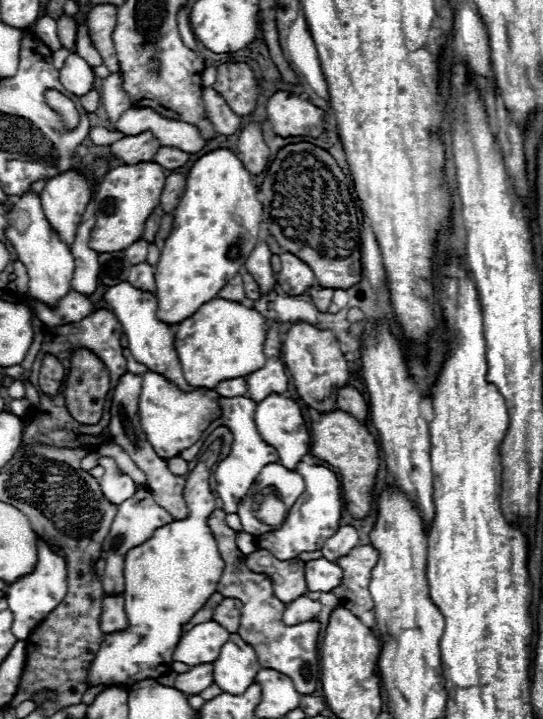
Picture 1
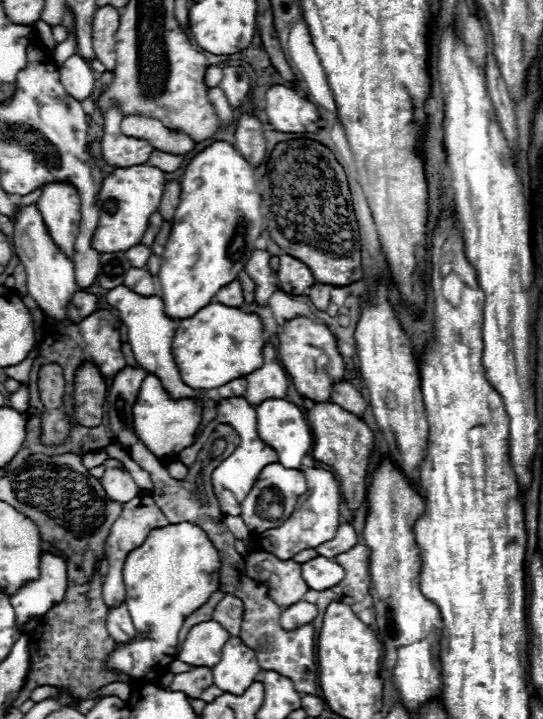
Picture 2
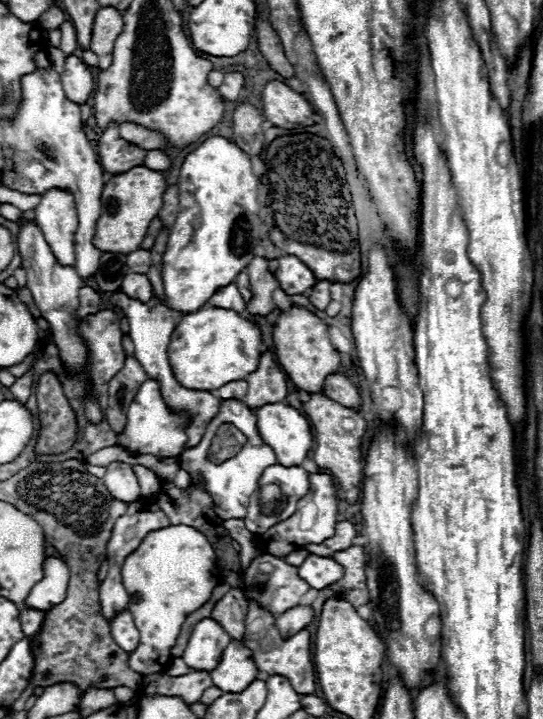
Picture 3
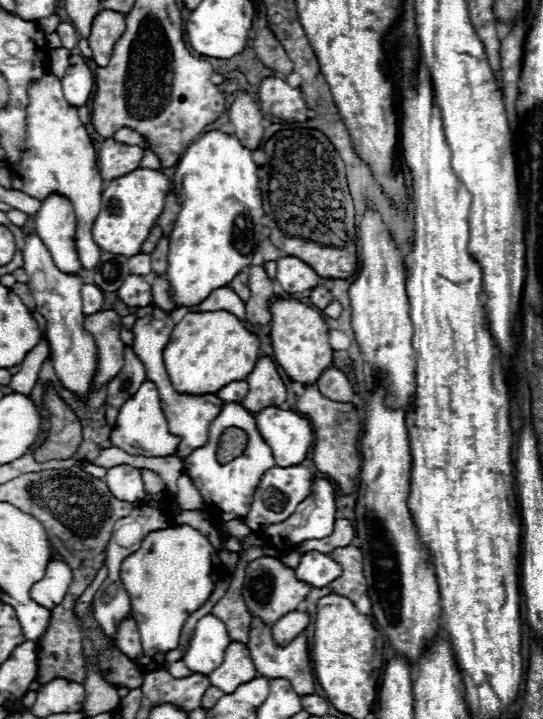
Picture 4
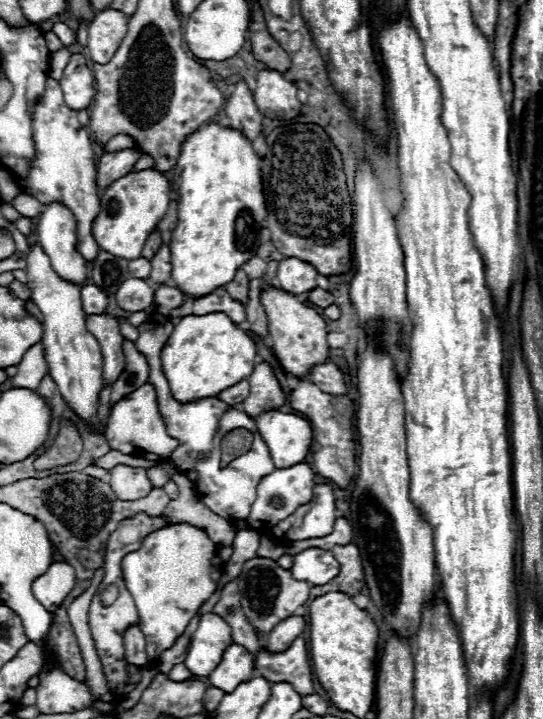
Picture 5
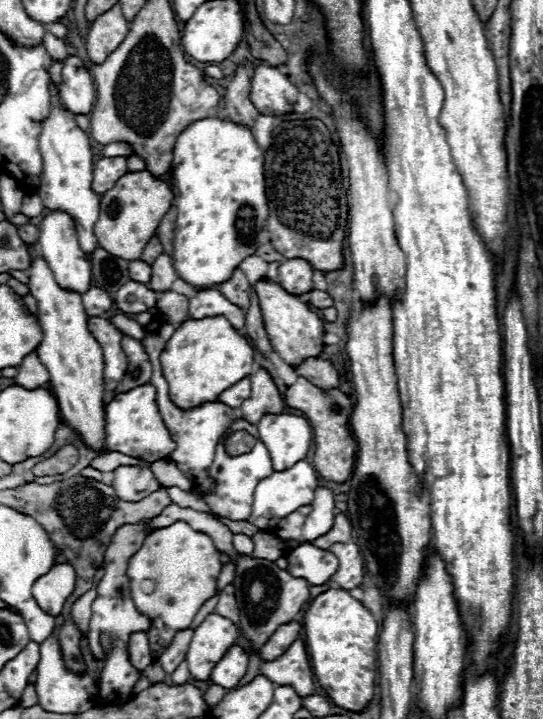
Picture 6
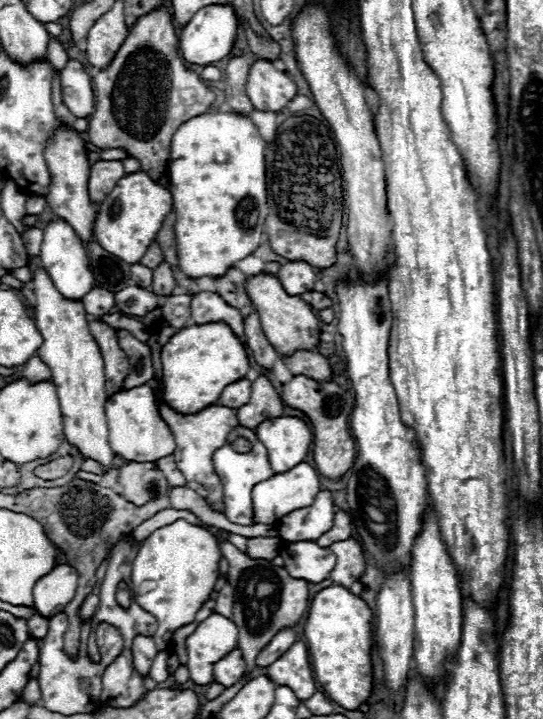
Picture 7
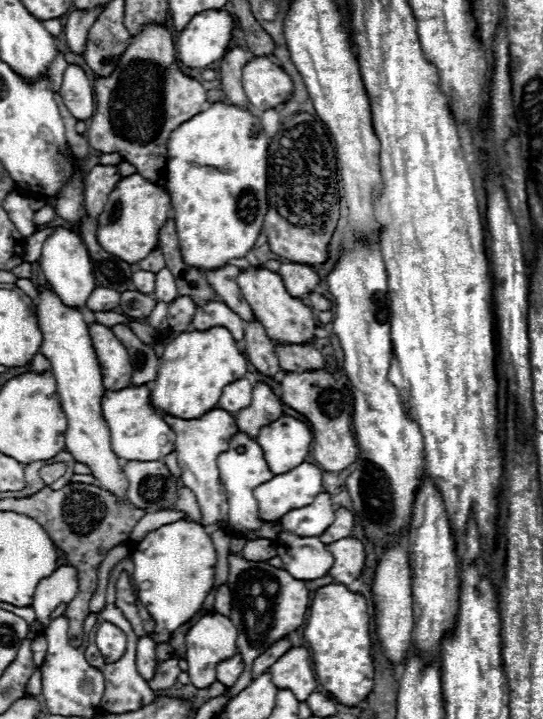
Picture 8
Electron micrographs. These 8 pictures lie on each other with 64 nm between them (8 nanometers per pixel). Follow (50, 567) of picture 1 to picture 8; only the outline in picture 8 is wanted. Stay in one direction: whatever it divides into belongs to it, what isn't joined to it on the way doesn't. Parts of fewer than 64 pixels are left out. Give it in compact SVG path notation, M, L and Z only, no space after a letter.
M60 566L50 574L50 578L44 578L34 592L32 608L36 612L36 620L42 622L44 628L52 622L52 612L60 604L68 604L78 592L78 578L76 570L72 566Z

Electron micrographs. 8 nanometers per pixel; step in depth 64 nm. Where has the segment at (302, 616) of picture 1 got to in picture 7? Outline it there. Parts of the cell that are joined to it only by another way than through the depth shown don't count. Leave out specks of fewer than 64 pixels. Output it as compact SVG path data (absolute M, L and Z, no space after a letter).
M286 628L286 630L282 630L282 632L278 632L274 638L272 638L272 642L258 654L258 658L256 658L256 666L258 668L266 668L266 666L270 666L274 660L278 660L292 644L294 644L294 630L292 628Z

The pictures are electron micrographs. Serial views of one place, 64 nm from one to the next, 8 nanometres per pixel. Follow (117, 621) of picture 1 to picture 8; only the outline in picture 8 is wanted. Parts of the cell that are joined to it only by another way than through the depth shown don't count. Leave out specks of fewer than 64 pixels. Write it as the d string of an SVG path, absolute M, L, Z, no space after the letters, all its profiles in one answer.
M142 636L138 640L138 650L136 650L136 668L138 674L150 682L154 676L154 668L156 668L156 642L148 636Z

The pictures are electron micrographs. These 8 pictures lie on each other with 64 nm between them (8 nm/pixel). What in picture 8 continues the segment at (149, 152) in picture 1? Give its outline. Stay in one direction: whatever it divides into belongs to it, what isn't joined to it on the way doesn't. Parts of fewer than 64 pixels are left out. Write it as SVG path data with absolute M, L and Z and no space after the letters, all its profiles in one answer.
M94 166L88 172L86 178L86 188L84 188L84 204L86 204L86 214L90 218L98 218L106 206L106 198L118 184L120 176L116 166Z

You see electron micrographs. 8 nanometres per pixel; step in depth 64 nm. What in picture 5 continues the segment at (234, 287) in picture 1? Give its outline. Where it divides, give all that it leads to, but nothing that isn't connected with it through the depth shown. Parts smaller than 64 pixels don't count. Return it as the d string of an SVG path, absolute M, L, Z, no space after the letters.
M216 288L210 294L192 300L192 314L194 316L212 314L212 312L224 312L224 314L228 314L230 320L234 324L238 324L238 326L246 320L244 306L240 302L232 300L232 296L224 288Z

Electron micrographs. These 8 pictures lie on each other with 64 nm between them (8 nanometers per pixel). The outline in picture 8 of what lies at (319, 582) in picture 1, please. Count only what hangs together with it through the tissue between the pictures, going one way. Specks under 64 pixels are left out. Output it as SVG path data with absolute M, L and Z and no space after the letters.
M282 530L274 540L276 556L284 562L284 570L296 580L316 580L332 568L332 554L326 544L312 536L286 534Z

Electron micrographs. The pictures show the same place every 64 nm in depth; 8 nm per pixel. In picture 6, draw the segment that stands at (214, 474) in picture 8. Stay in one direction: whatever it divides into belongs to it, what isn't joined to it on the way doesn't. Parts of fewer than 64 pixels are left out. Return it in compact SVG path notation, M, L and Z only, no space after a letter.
M156 322L146 326L146 338L142 340L142 344L144 344L146 352L150 354L150 364L152 364L150 384L156 388L158 410L162 414L162 420L164 420L166 428L170 430L170 436L176 442L176 450L168 458L192 482L192 488L196 492L200 492L200 494L210 492L210 490L214 490L214 478L210 478L210 474L206 474L206 470L210 468L210 462L214 458L214 450L216 450L218 442L222 440L222 436L230 428L230 422L234 422L234 418L238 418L238 410L230 408L230 406L226 406L222 402L206 402L206 404L202 404L198 408L192 408L192 410L180 410L178 406L172 404L172 400L168 398L168 382L164 380L162 368L160 368L160 354L164 350L166 340L174 334L176 328L172 324L160 324L160 326L154 326L154 324Z

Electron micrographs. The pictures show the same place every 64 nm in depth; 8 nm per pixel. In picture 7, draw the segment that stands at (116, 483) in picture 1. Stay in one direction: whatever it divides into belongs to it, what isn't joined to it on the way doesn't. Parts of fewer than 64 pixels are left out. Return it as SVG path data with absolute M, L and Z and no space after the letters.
M128 462L120 466L118 482L122 486L122 498L136 506L144 506L146 502L158 496L168 496L170 492L168 480L154 462Z

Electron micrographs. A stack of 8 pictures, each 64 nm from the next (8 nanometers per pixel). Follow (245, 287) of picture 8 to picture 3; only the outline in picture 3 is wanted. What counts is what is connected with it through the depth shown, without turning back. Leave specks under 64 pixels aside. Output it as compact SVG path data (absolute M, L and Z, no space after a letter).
M292 306L290 310L280 312L272 328L272 338L274 338L274 348L276 348L274 350L276 360L284 368L284 372L288 374L288 378L294 382L296 388L306 390L306 392L322 392L324 378L328 374L338 372L340 354L330 342L328 326L324 324L322 318L318 318L304 306Z

